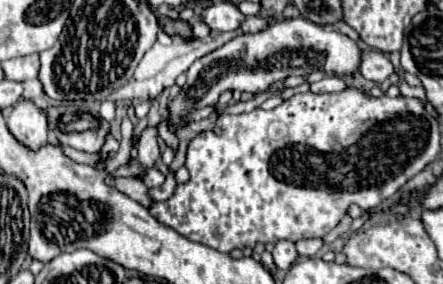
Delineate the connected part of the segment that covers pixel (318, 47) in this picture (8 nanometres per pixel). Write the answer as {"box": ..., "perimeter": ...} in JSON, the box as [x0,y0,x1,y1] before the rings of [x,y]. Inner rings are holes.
{"box":[168,19,362,133],"perimeter":[[[306,19],[278,21],[262,33],[240,35],[220,49],[204,55],[188,69],[186,93],[182,89],[168,107],[168,129],[174,133],[176,129],[188,125],[188,115],[192,111],[216,105],[220,93],[224,91],[262,93],[272,83],[282,81],[288,75],[308,75],[316,69],[322,69],[330,75],[354,75],[360,67],[360,57],[362,49],[348,35],[342,35],[338,31],[324,31],[322,27]],[[198,63],[208,63],[208,73],[206,69],[202,69],[202,75],[198,75]]]}

